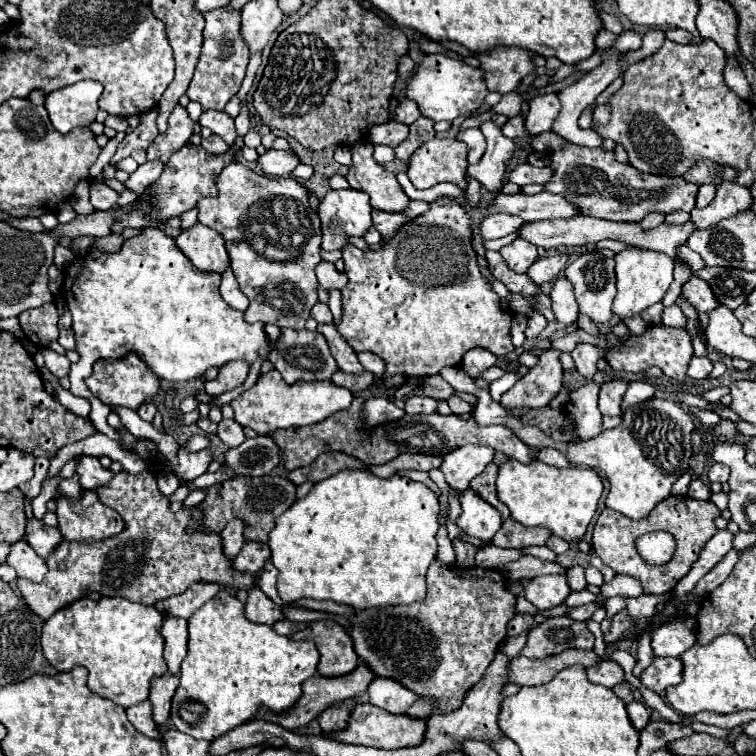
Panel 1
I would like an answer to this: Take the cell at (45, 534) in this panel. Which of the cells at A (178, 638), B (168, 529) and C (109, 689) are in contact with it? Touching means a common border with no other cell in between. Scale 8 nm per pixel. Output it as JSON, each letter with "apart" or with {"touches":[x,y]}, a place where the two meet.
{"A":"apart","B":{"touches":[55,549]},"C":"apart"}

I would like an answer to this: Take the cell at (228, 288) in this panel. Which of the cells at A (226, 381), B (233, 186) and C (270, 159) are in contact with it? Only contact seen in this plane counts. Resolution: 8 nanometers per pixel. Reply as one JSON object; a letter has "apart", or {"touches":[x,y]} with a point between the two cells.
{"A":"apart","B":{"touches":[240,289]},"C":"apart"}

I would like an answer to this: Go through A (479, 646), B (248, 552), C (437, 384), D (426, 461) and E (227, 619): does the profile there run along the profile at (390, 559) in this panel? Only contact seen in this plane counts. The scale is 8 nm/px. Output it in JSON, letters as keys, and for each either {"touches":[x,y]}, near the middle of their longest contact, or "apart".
{"A":{"touches":[404,604]},"B":{"touches":[269,550]},"C":"apart","D":{"touches":[382,477]},"E":"apart"}

